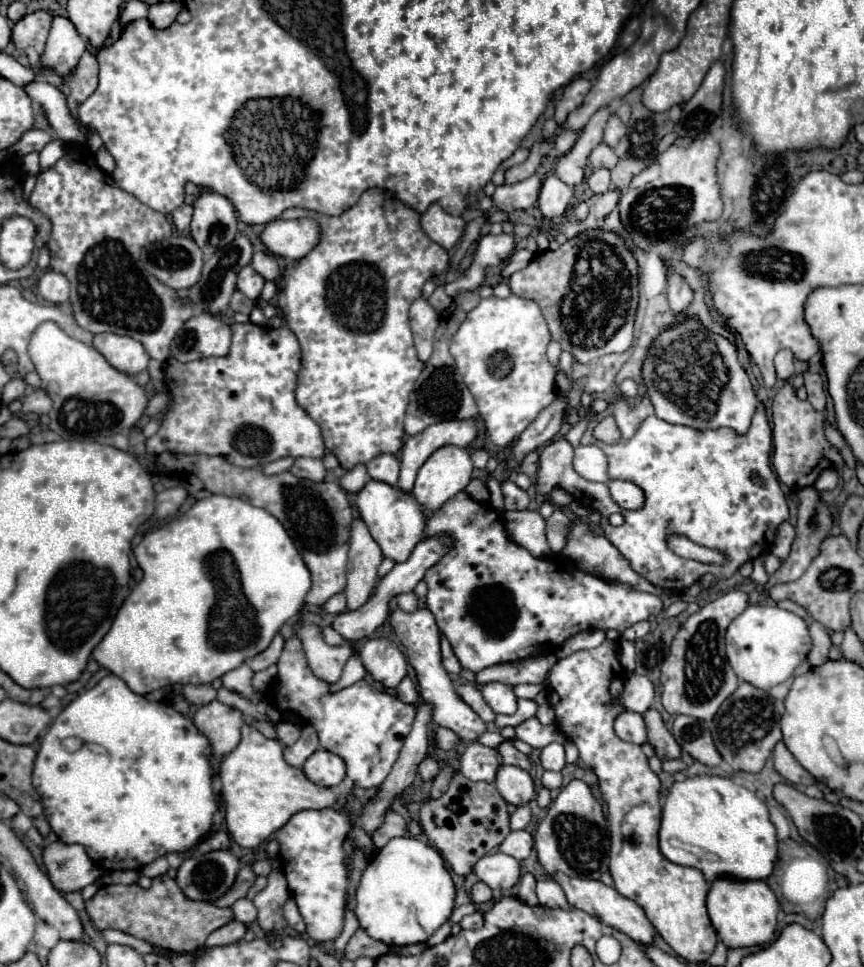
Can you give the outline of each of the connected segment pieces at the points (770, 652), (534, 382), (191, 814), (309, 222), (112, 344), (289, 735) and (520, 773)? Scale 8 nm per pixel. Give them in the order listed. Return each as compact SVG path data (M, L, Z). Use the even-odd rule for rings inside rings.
M749 605L731 621L725 643L727 661L735 675L755 687L761 687L763 691L787 681L811 649L811 637L805 621L799 615L775 605Z
M495 295L481 299L481 303L467 313L459 331L453 335L449 351L457 363L457 369L465 385L475 397L489 439L499 447L505 447L507 443L515 441L535 421L535 417L555 399L555 369L547 361L549 341L551 335L537 303L517 295L511 295L507 299L499 299Z
M107 675L103 677L95 687L79 693L59 715L57 719L51 723L47 735L41 741L37 759L35 759L35 767L33 767L33 787L39 789L39 797L41 803L45 807L45 817L49 819L51 829L55 831L55 835L59 837L59 841L63 843L79 843L85 847L87 855L105 871L123 871L123 869L133 869L139 871L141 867L153 863L157 857L167 855L167 853L185 853L189 849L193 849L203 837L209 835L211 827L213 827L213 815L219 809L217 797L213 793L213 767L211 767L211 743L209 739L205 739L205 735L201 735L201 731L195 729L193 721L185 715L181 715L171 703L167 701L149 701L143 695L133 693L127 683L115 675ZM67 739L77 739L83 741L79 745L79 749L69 751L63 747L63 743Z
M295 219L295 221L271 221L263 235L265 247L273 255L281 255L285 259L303 259L321 239L321 227L313 219Z
M99 333L93 339L93 347L101 351L101 355L119 371L137 375L139 371L147 369L149 355L145 347L133 337L125 337L117 333Z
M279 721L275 725L275 731L277 731L277 739L283 745L293 745L301 735L301 727L297 727L295 723L289 723L289 721Z
M501 765L495 777L497 791L511 805L525 805L535 797L535 785L531 775L515 765Z

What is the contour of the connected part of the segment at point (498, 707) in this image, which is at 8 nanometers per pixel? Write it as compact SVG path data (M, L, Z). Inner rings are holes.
M487 683L481 687L483 699L489 703L489 707L495 713L513 715L517 711L517 697L513 693L513 687L507 683Z

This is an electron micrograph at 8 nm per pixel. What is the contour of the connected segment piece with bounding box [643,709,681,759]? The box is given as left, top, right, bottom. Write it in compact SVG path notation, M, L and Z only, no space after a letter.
M649 709L643 713L645 725L647 725L647 741L655 747L655 753L659 759L679 759L681 747L677 745L671 731L665 727L661 713L657 709Z

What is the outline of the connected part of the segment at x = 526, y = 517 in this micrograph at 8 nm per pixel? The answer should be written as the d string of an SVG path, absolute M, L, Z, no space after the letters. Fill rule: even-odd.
M507 511L503 515L507 535L521 547L525 547L531 555L547 557L551 549L545 539L545 519L537 511Z

